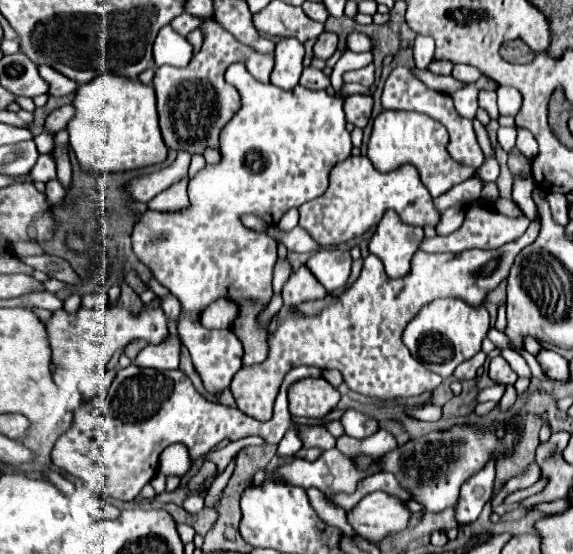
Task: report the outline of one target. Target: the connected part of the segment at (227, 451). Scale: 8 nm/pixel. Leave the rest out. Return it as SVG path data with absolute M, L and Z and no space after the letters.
M260 438L236 440L236 442L230 442L230 444L228 444L226 448L222 448L222 450L212 450L212 452L208 452L204 458L205 460L214 461L217 466L217 476L226 468L226 466L228 466L228 462L234 458L234 454L238 454L238 450L240 450L240 448L244 448L244 446L261 444L262 440L260 440Z

